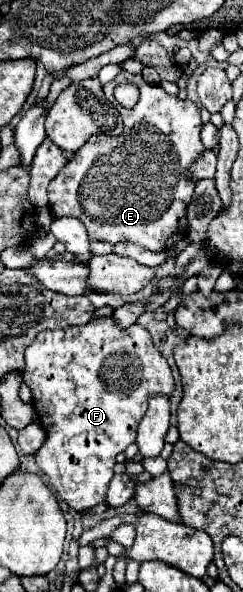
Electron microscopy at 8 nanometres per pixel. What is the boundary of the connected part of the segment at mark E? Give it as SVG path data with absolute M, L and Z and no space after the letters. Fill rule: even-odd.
M125 70L119 72L111 82L103 84L103 92L105 98L121 112L123 132L119 136L95 134L75 152L75 156L49 184L49 208L55 218L79 218L87 226L91 240L105 240L109 244L131 242L153 252L167 250L187 238L185 206L191 200L195 184L185 178L185 170L205 150L199 138L203 126L199 106L191 100L179 100L177 96L167 94L159 84L147 84L141 74L131 74ZM121 82L135 82L139 86L141 98L131 110L123 108L113 98L113 88Z

